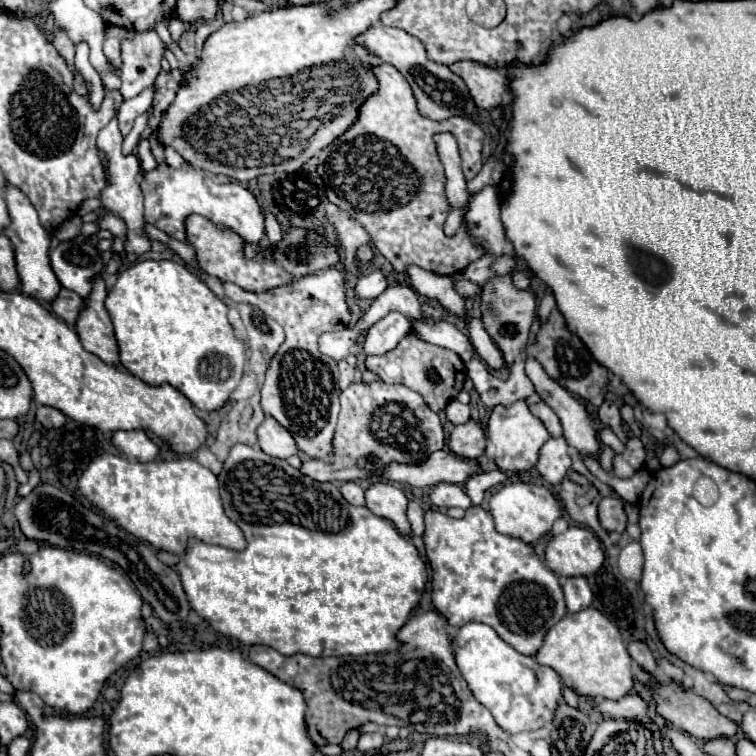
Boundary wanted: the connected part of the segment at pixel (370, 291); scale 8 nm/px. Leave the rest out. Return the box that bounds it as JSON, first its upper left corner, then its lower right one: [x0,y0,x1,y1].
[354,270,388,298]

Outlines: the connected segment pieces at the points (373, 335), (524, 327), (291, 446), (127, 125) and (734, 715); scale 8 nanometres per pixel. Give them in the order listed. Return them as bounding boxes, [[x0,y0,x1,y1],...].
[[364,312,412,356],[482,274,536,364],[258,416,298,460],[118,88,154,136],[716,704,742,724]]

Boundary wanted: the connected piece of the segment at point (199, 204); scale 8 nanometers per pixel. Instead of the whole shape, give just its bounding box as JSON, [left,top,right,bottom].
[142,164,266,258]

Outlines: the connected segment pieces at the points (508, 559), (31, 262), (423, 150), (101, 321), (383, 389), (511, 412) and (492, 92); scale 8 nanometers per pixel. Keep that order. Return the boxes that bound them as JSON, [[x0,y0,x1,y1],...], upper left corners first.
[[422,506,566,656],[4,184,60,302],[316,64,484,276],[74,274,120,366],[300,380,444,482],[486,400,550,472],[448,62,506,110]]

